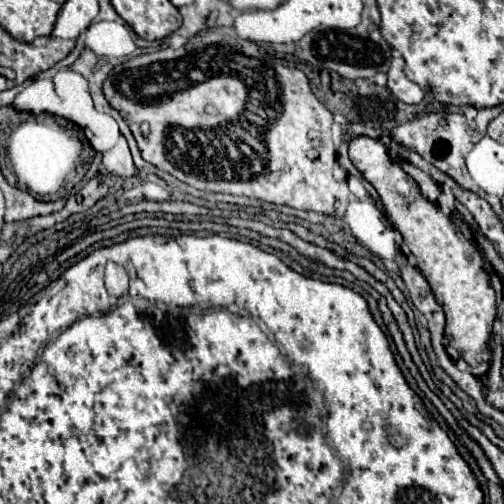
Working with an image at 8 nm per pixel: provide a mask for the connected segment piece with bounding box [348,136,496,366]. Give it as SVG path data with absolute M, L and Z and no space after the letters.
M356 136L348 144L348 156L362 176L376 188L386 208L388 220L398 228L410 252L416 258L416 268L428 280L434 298L442 304L446 314L446 338L468 366L478 366L490 358L490 332L496 318L496 296L490 286L486 260L480 250L454 228L452 220L442 210L428 202L416 182L390 158L388 148L380 140Z

